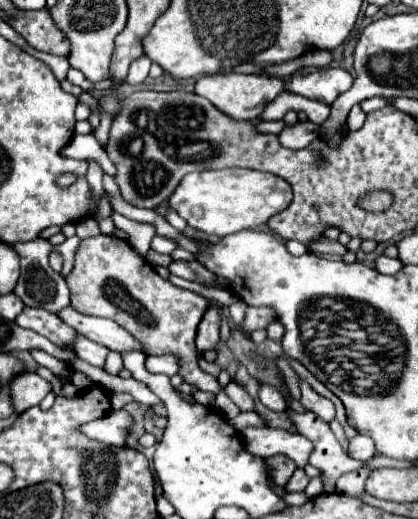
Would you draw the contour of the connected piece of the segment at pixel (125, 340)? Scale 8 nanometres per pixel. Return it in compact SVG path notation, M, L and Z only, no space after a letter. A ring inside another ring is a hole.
M71 306L61 310L59 318L63 318L63 322L73 326L77 332L87 336L89 340L93 340L93 342L97 342L97 344L101 344L101 346L105 346L109 350L115 350L119 354L125 354L125 352L145 352L143 344L139 340L135 340L129 332L125 332L113 320L85 316L85 314L75 312Z

